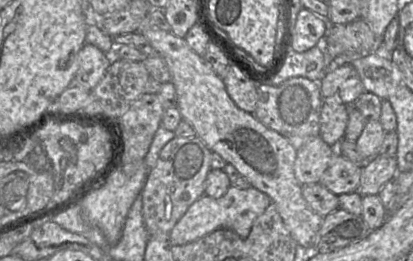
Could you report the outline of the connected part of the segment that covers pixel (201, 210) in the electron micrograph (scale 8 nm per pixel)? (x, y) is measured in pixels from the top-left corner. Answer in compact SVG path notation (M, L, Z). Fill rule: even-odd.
M230 186L225 195L220 198L211 198L203 195L196 200L175 224L169 234L169 243L185 245L196 241L217 229L229 229L242 238L248 237L254 221L262 215L272 204L271 199L256 188L245 190Z

